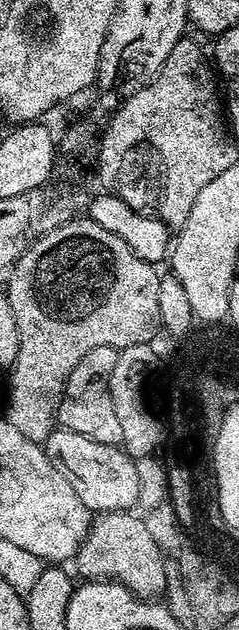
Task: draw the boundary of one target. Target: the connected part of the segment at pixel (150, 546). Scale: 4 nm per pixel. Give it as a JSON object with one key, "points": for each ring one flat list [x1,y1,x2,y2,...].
{"points":[[113,511,98,514,92,520,90,531,75,552,73,566,74,572,79,572,87,581,117,581,137,597,155,599,169,585,163,557,164,550,149,535,149,527,138,512]]}

